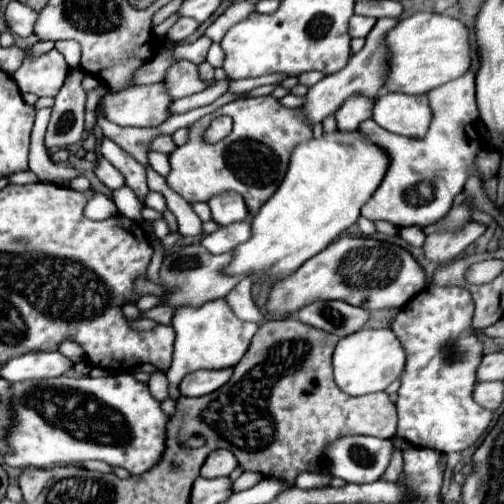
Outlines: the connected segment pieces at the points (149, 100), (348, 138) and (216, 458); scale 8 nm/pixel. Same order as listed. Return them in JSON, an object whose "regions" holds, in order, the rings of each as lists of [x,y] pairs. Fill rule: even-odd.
{"regions":[[[[153,83],[153,85],[135,85],[117,93],[107,93],[101,101],[105,117],[121,127],[157,127],[165,119],[169,119],[169,105],[173,99],[165,93],[163,83]]],[[[335,129],[331,133],[323,133],[319,139],[313,137],[313,139],[309,139],[309,143],[305,141],[305,143],[297,145],[291,153],[291,163],[289,163],[287,175],[281,181],[279,189],[251,221],[251,229],[253,229],[251,239],[241,243],[235,249],[235,259],[227,265],[225,271],[231,275],[249,273],[255,279],[265,275],[271,281],[293,273],[309,257],[313,257],[321,249],[325,249],[331,241],[335,241],[343,231],[347,231],[359,219],[361,207],[381,185],[381,181],[387,173],[387,167],[389,167],[389,155],[379,145],[369,143],[369,139],[361,131]]],[[[215,449],[205,459],[205,463],[201,467],[201,477],[205,477],[205,479],[227,477],[235,467],[237,467],[237,459],[235,459],[235,455],[231,451]]]]}

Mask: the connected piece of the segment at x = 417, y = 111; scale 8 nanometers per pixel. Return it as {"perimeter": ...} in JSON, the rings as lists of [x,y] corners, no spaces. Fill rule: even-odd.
{"perimeter":[[[381,95],[373,107],[373,121],[395,135],[421,139],[431,123],[429,99],[427,95]]]}

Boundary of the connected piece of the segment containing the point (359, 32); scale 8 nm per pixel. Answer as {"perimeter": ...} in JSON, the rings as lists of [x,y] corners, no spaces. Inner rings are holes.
{"perimeter":[[[353,15],[349,21],[349,35],[351,37],[367,37],[367,33],[371,31],[371,27],[375,25],[373,17],[361,17],[361,15]]]}

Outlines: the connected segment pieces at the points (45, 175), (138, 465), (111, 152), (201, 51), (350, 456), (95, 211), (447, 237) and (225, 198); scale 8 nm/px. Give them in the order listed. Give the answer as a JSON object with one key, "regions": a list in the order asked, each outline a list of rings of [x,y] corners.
{"regions":[[[[42,108],[36,112],[34,126],[30,137],[28,157],[29,169],[40,181],[56,183],[58,179],[72,180],[80,173],[68,166],[58,166],[50,161],[47,149],[44,146],[44,137],[51,116],[51,108]]],[[[129,373],[99,379],[73,375],[33,379],[13,383],[11,389],[15,417],[9,431],[13,453],[5,455],[5,465],[9,467],[35,465],[51,469],[97,459],[111,467],[123,467],[129,475],[141,475],[149,467],[153,469],[165,451],[169,417],[149,393],[147,385]]],[[[103,137],[99,151],[105,159],[109,159],[127,179],[127,187],[131,187],[139,199],[145,199],[145,195],[149,193],[147,189],[147,175],[145,175],[145,167],[135,161],[127,151],[123,151],[117,143],[113,143],[111,139]]],[[[202,36],[194,43],[177,45],[173,57],[175,60],[186,59],[199,65],[206,60],[211,44],[212,41],[209,38]]],[[[365,435],[341,437],[327,449],[327,469],[347,483],[373,483],[389,467],[395,443]]],[[[95,193],[93,199],[85,207],[85,215],[89,219],[107,219],[107,217],[111,217],[115,213],[117,213],[115,203],[111,199],[107,199],[105,195],[101,195],[101,193]]],[[[467,223],[461,231],[451,233],[433,233],[427,237],[425,245],[423,245],[423,253],[429,261],[437,263],[437,265],[445,265],[453,259],[457,259],[467,245],[471,245],[479,235],[483,235],[485,227],[481,223]]],[[[233,191],[219,193],[217,197],[211,197],[207,201],[207,205],[211,207],[211,217],[217,225],[229,225],[233,221],[243,221],[249,215],[243,197]]]]}

